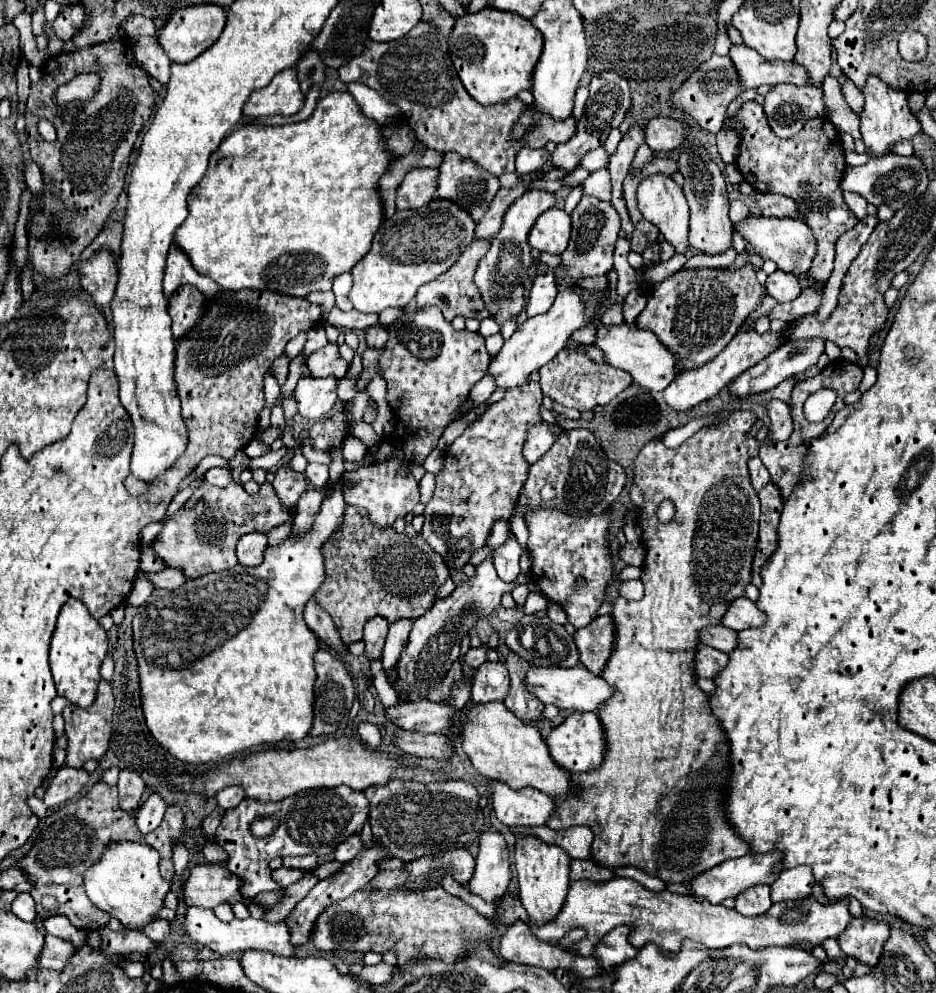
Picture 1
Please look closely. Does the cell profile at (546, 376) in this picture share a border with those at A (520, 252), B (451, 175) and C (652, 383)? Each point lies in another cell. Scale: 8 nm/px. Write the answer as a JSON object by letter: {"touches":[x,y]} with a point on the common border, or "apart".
{"A":"apart","B":"apart","C":{"touches":[622,369]}}

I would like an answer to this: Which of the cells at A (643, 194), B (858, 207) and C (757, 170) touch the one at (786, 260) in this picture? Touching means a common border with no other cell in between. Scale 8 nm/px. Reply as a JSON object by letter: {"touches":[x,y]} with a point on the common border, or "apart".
{"A":"apart","B":"apart","C":{"touches":[816,245]}}

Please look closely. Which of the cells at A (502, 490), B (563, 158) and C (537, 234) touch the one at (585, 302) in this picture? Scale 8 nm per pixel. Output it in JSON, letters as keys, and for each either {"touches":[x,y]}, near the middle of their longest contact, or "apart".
{"A":{"touches":[518,386]},"B":"apart","C":"apart"}

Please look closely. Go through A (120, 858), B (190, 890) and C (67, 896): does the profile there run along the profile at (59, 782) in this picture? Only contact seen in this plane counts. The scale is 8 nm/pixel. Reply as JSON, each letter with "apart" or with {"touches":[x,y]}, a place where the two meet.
{"A":"apart","B":"apart","C":{"touches":[66,802]}}

